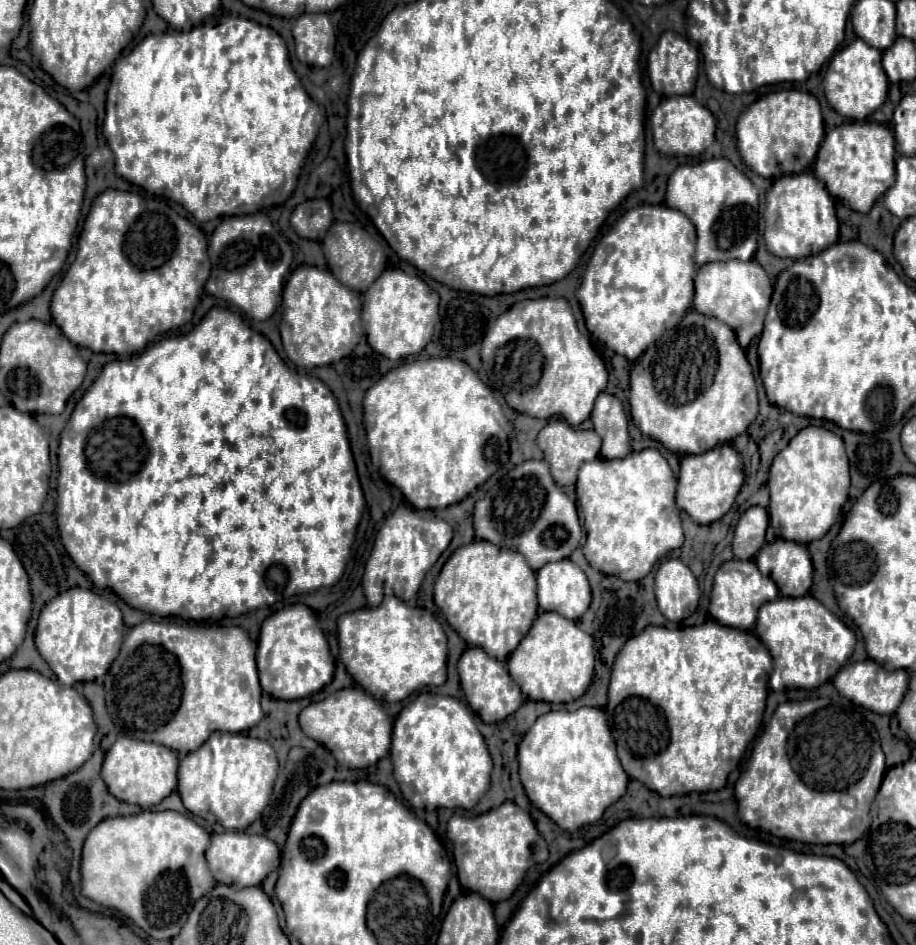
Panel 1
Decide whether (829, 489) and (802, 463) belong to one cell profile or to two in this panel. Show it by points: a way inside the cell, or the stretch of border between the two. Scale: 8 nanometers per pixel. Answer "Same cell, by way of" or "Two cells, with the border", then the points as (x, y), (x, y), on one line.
Same cell, by way of (812, 484)

